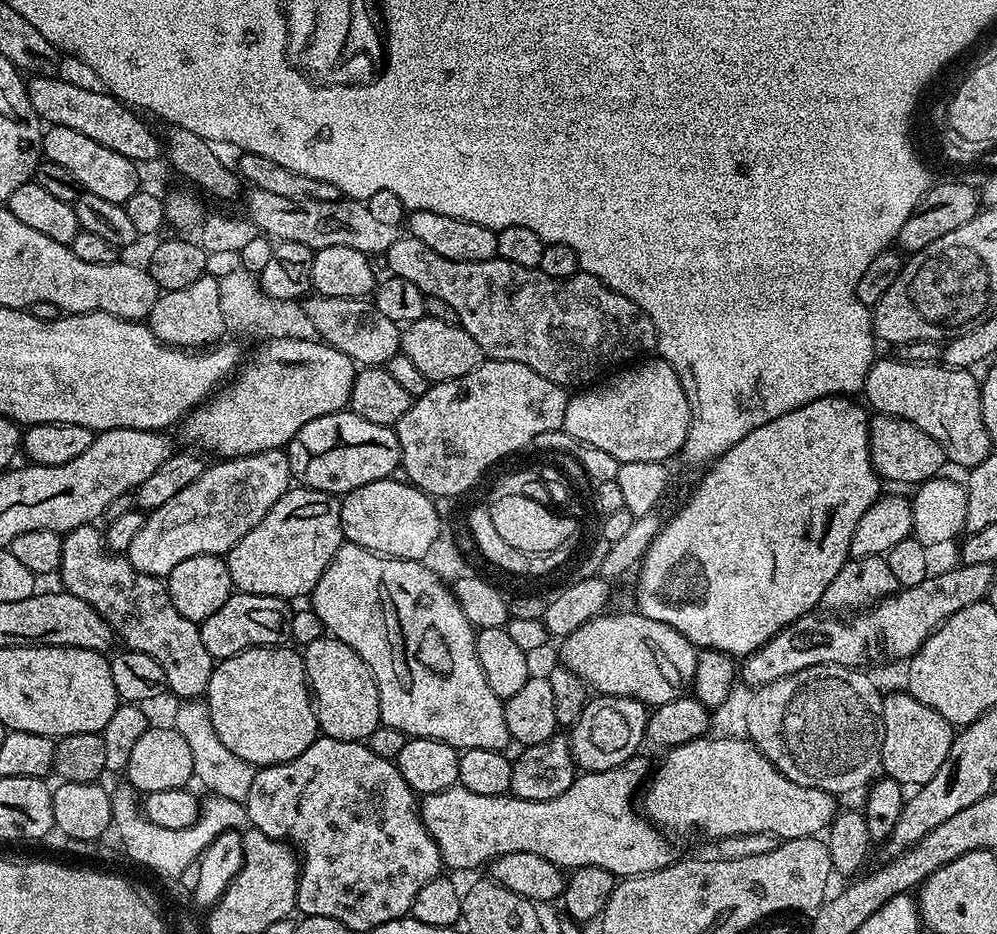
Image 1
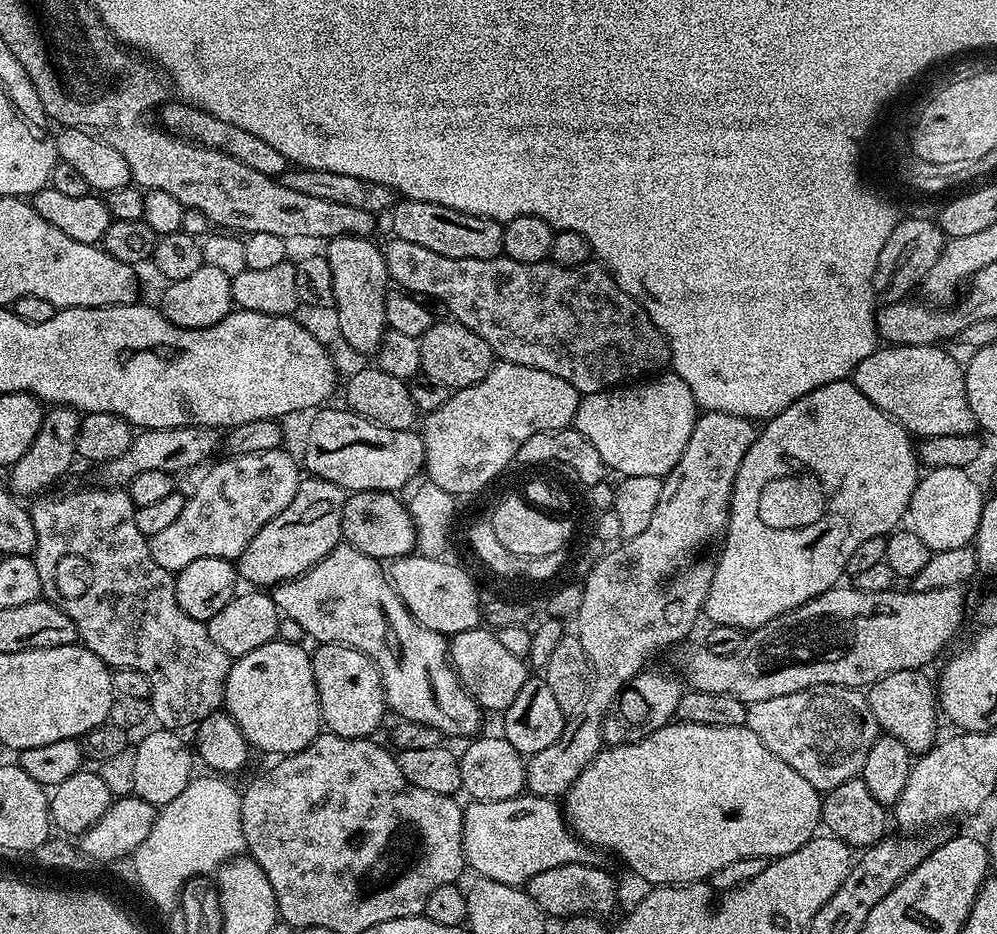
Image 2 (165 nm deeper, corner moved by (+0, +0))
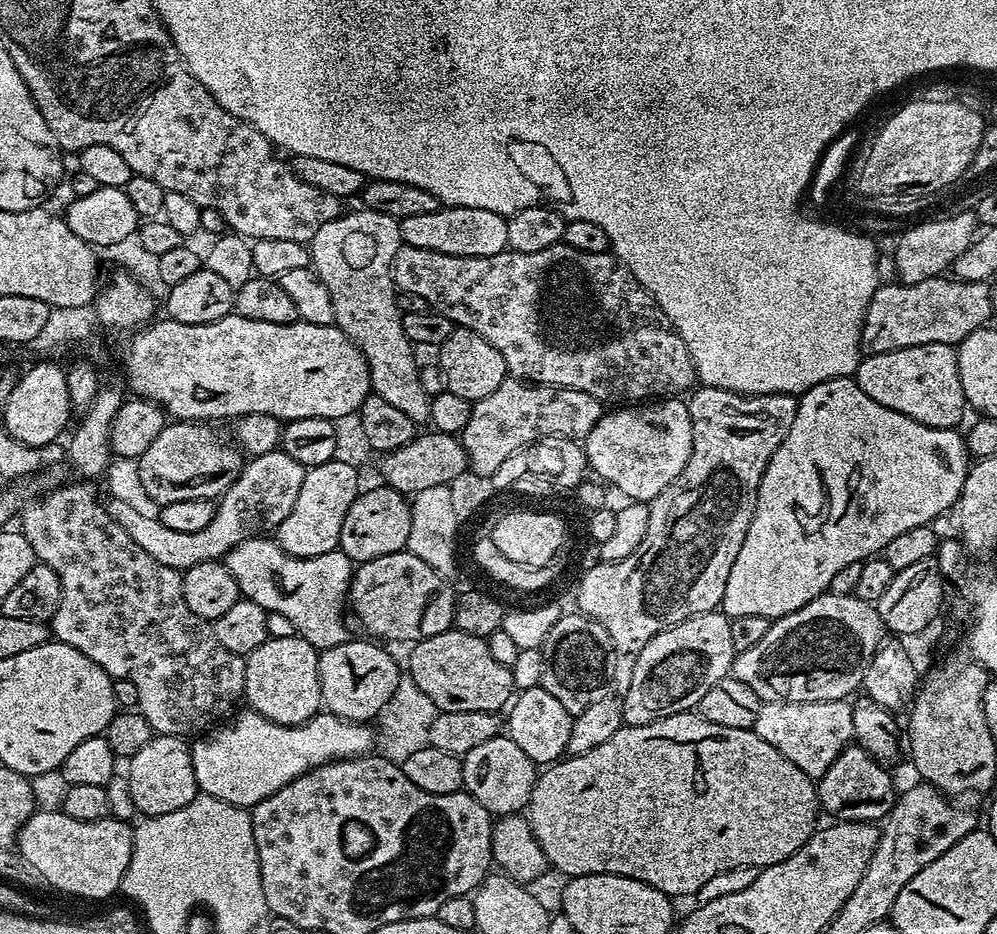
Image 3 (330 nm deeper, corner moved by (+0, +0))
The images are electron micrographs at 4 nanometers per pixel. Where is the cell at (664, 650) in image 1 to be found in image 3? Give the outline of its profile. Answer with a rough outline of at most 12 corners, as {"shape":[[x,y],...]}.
{"shape":[[829,590],[771,621],[730,676],[765,704],[848,700],[885,639]]}

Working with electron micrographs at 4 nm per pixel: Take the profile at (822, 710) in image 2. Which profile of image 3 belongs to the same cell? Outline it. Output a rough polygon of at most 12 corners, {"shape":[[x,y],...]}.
{"shape":[[848,700],[761,703],[754,730],[819,778],[853,743]]}

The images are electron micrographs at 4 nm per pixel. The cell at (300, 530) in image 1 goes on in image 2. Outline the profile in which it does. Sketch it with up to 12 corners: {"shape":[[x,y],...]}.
{"shape":[[301,479],[242,550],[238,576],[271,590],[342,540],[346,493]]}

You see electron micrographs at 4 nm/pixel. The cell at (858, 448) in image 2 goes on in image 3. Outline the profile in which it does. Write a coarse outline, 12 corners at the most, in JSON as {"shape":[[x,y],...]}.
{"shape":[[800,393],[722,611],[770,622],[955,509],[956,428]]}

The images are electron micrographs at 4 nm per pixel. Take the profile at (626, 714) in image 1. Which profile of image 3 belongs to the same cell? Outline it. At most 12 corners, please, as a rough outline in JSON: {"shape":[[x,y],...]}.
{"shape":[[720,610],[654,634],[624,724],[693,711],[736,653]]}

